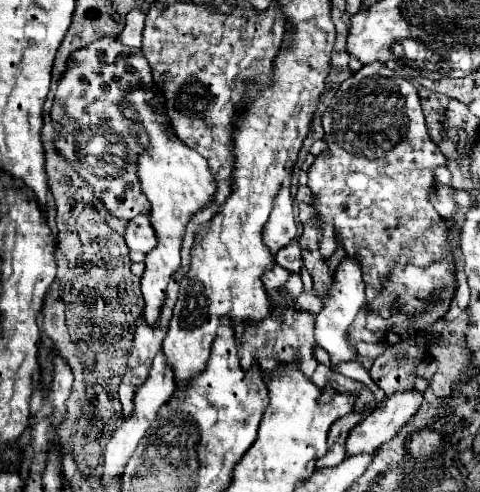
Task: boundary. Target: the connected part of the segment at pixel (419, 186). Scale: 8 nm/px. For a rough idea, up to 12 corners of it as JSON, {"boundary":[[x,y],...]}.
{"boundary":[[382,61],[324,111],[302,261],[330,297],[332,223],[366,301],[418,231],[448,157]]}

